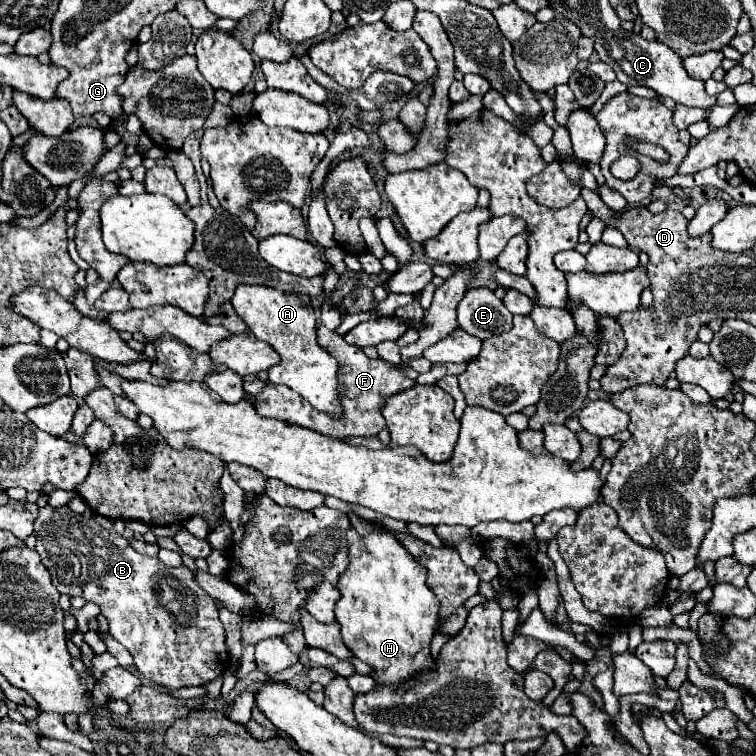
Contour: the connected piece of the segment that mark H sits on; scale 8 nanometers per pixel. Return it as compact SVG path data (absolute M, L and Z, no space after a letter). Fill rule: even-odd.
M352 526L346 532L348 542L348 556L350 564L346 572L340 576L336 588L340 590L340 600L336 602L336 622L342 628L344 644L352 650L356 658L376 668L374 680L376 684L400 684L402 680L412 678L416 672L432 668L432 656L430 656L430 640L438 626L438 610L440 602L436 600L434 592L426 584L426 572L424 566L420 566L408 550L396 540L394 534L388 530L376 526L368 536L360 536Z

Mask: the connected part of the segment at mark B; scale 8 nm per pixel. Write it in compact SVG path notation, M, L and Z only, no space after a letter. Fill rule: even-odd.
M42 506L38 510L38 518L34 520L34 534L36 552L40 554L42 564L52 574L52 584L62 594L82 596L84 600L100 606L110 624L110 636L132 654L134 666L146 680L166 688L204 686L228 668L230 656L226 650L226 632L218 618L218 608L214 606L214 600L194 582L192 570L188 570L186 566L168 568L158 558L148 558L134 552L130 542L116 530L100 530L94 518L78 514L68 506ZM170 600L174 600L174 612L166 608L166 602Z

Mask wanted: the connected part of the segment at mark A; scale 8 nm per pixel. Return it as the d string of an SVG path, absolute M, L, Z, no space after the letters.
M240 284L230 302L250 332L280 354L280 366L268 370L268 380L296 390L316 410L340 420L344 408L338 400L338 360L316 340L316 316L310 298L306 294L284 294L268 286Z

